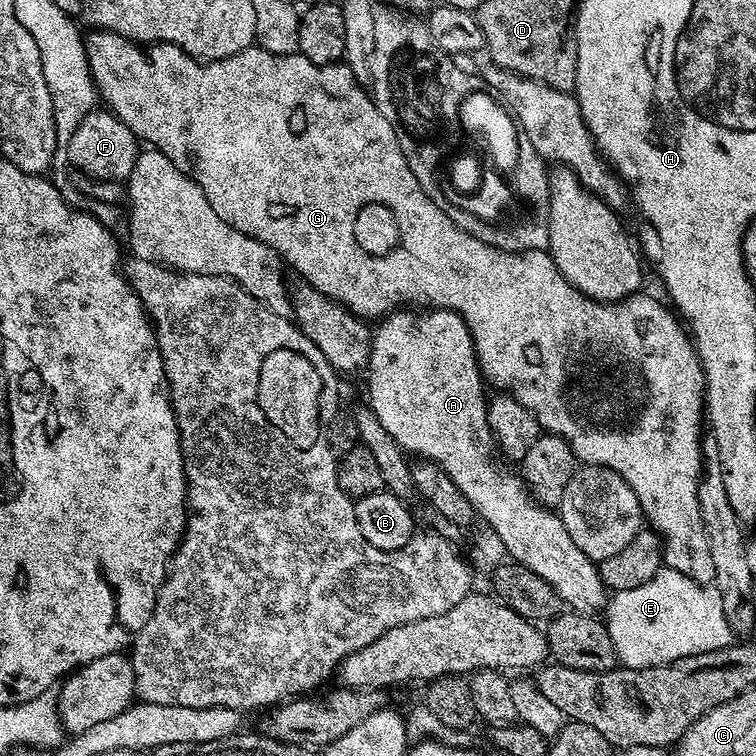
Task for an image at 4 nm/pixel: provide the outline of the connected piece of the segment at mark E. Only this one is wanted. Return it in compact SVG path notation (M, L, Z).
M667 566L661 567L660 572L650 578L650 582L634 586L634 590L611 593L606 604L607 612L608 636L615 644L617 661L625 668L657 668L678 658L726 648L734 640L718 590L714 586L694 582L686 578L686 574L678 574L678 570Z

